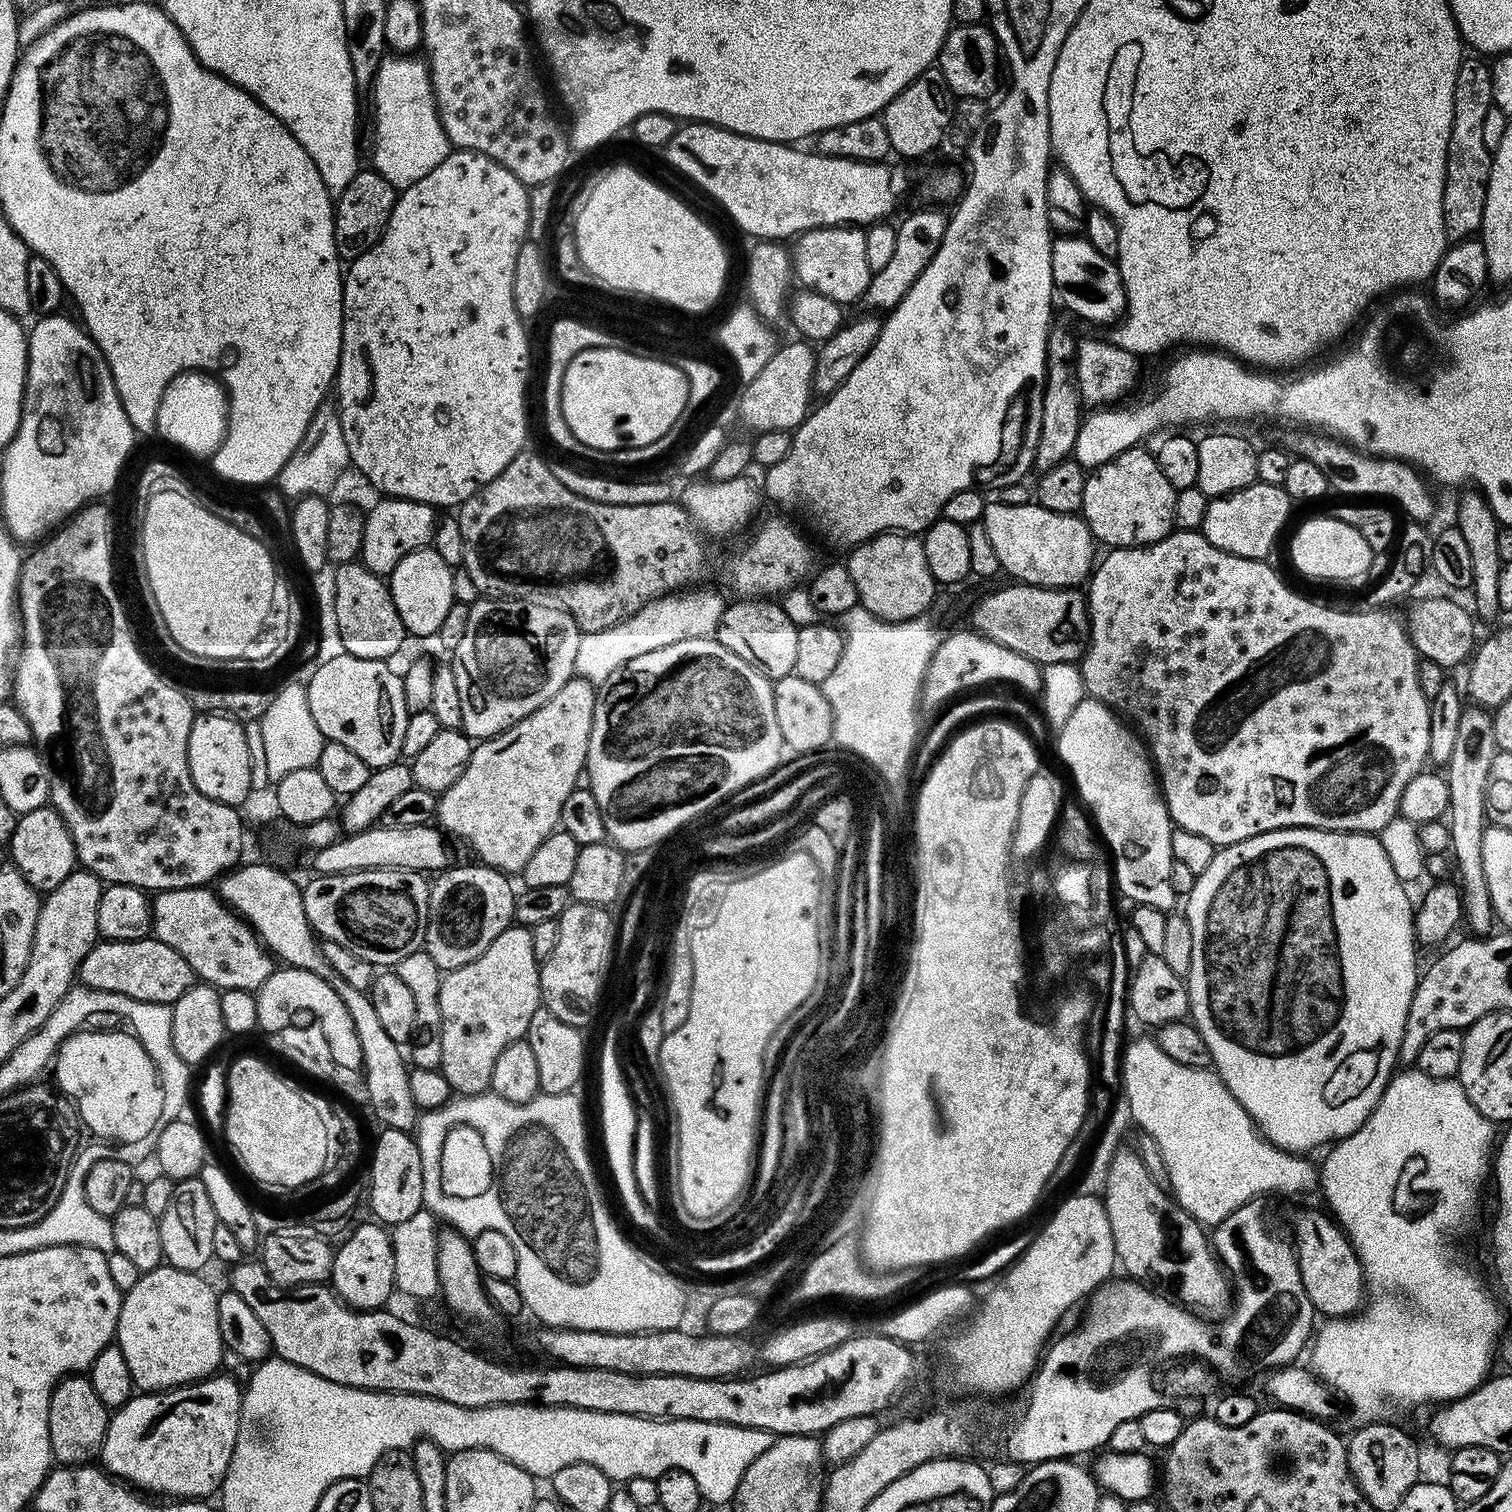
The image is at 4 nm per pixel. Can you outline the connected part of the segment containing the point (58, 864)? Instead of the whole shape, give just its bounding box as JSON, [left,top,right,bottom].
[6,806,78,894]

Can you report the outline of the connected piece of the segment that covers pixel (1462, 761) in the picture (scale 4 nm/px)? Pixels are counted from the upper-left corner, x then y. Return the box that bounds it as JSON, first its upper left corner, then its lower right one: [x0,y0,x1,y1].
[1446,706,1497,934]

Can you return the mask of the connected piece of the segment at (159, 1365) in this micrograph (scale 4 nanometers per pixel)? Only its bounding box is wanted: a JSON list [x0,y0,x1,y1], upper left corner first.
[115,1266,226,1392]

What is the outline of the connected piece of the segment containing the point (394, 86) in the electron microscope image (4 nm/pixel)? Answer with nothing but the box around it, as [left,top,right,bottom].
[370,55,450,190]

